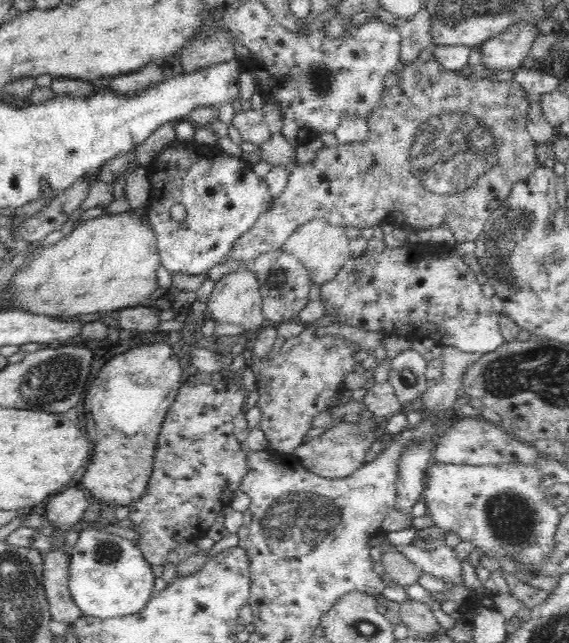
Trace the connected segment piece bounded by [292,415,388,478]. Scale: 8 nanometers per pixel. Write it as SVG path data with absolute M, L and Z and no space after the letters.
M374 415L372 420L336 422L330 430L324 430L321 435L298 445L292 454L300 460L304 468L321 478L348 477L366 463L364 456L372 448L372 444L376 442L376 438L385 437L383 423L387 418Z

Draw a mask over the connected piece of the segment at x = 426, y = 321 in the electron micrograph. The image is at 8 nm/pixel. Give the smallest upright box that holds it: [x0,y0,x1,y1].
[320,236,506,355]

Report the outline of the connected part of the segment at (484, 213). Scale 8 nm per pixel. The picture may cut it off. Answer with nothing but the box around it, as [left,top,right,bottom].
[229,49,538,262]

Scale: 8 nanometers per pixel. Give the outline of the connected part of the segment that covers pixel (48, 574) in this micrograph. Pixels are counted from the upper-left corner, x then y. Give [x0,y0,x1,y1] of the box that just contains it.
[44,558,83,624]

